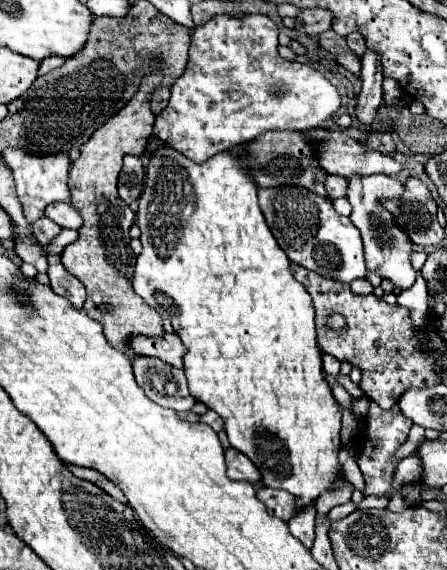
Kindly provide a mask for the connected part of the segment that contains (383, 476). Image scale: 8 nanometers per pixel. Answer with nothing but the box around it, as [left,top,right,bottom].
[356,401,412,511]

